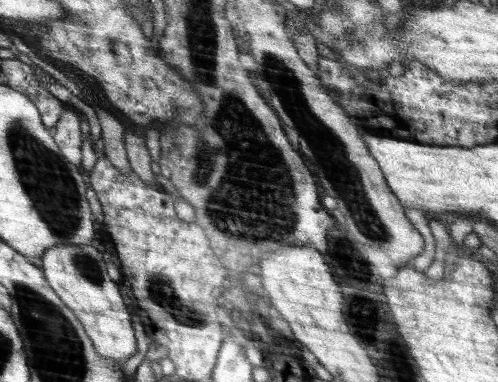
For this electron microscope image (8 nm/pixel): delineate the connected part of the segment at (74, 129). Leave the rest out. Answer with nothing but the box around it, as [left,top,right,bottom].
[55,106,84,169]

